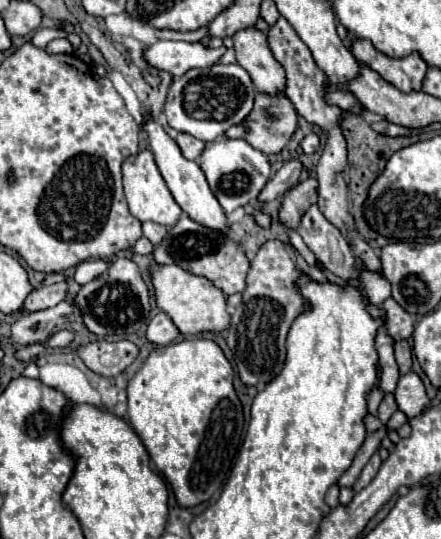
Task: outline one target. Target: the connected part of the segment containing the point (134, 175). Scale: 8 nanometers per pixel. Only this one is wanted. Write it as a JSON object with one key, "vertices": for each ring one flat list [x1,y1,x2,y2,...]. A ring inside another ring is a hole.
{"vertices":[[141,150,137,156,127,158,127,162,123,164,123,186,125,186,129,212,135,218,139,218,141,222,157,222,163,226,175,226,175,222,183,214,181,206,171,196,163,176,153,160,153,154,149,150]]}

